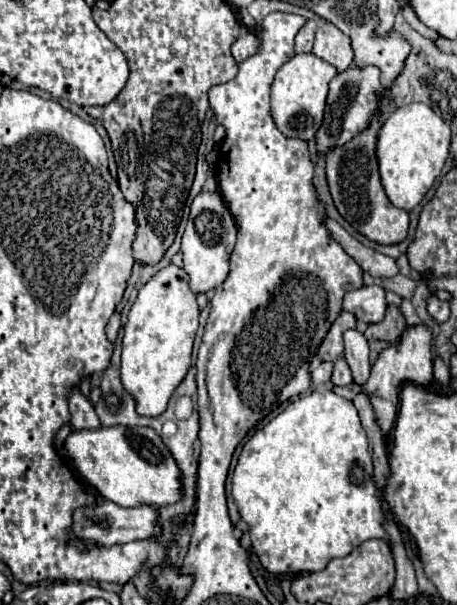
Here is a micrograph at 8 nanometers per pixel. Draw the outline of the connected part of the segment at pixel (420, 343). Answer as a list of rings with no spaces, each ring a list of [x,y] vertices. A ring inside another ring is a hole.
[[[424,323],[406,327],[402,337],[380,351],[376,363],[372,365],[370,379],[366,381],[364,387],[354,385],[354,391],[366,391],[372,399],[374,411],[376,411],[376,421],[384,433],[390,431],[394,419],[396,419],[396,407],[398,407],[398,391],[404,381],[416,383],[416,385],[428,385],[432,381],[432,329]]]

